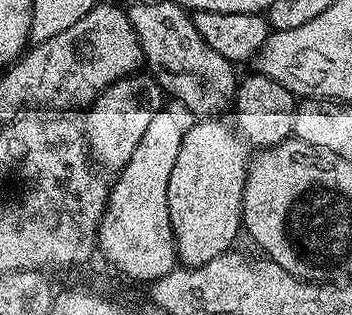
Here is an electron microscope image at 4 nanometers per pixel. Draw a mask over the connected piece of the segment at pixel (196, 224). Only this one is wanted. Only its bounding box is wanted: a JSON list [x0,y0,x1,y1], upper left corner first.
[169,75,297,269]

